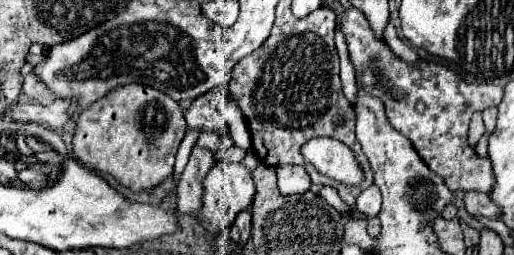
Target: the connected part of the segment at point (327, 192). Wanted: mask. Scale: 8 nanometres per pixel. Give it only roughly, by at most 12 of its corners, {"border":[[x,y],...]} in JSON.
{"border":[[320,188],[320,196],[336,210],[346,212],[346,206],[336,188]]}

